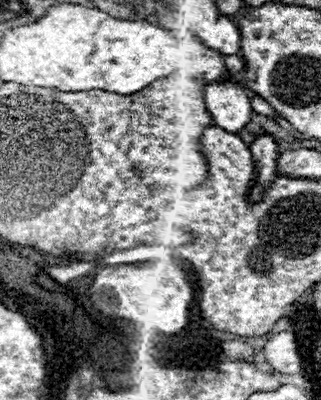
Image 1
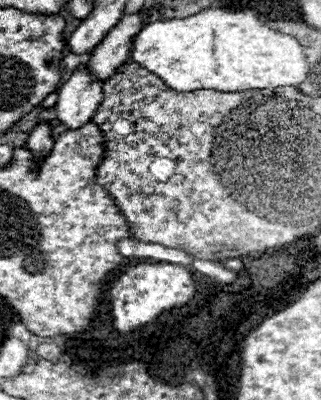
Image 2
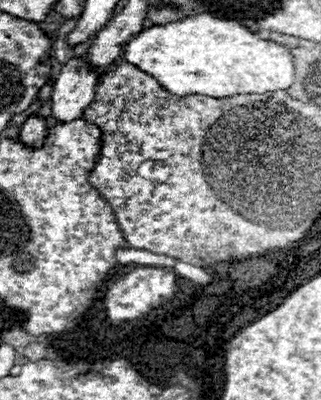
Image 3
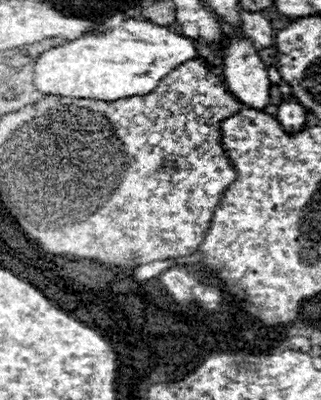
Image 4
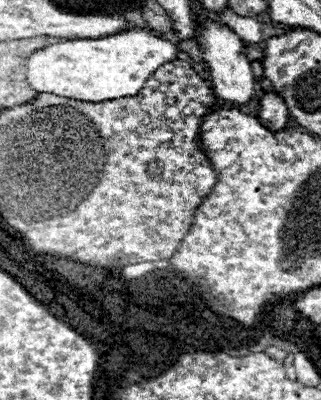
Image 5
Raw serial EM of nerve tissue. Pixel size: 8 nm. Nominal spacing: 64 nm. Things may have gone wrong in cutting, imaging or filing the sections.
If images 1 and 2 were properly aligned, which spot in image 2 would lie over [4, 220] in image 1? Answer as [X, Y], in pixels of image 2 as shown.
[292, 223]

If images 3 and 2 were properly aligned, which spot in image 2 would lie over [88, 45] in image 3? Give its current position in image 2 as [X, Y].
[96, 44]

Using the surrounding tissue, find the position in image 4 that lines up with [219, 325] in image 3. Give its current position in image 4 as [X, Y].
[115, 324]

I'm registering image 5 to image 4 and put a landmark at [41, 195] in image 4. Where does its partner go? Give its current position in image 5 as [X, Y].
[23, 189]

